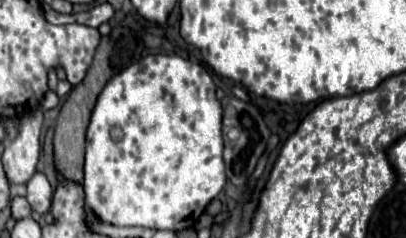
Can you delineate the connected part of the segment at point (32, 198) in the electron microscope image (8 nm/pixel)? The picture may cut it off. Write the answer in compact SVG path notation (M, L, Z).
M35 173L27 183L27 201L33 211L45 215L51 209L53 189L43 173Z

